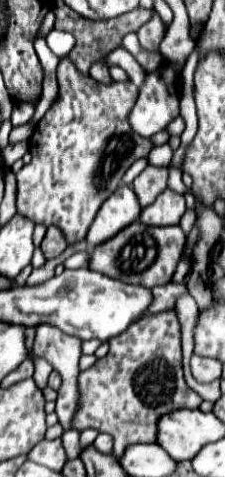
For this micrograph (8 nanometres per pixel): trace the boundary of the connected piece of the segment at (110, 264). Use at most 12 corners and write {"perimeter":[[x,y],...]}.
{"perimeter":[[141,221],[93,249],[89,269],[151,289],[171,281],[179,225]]}

